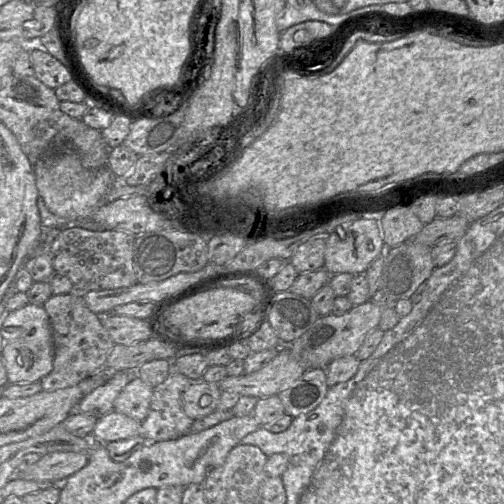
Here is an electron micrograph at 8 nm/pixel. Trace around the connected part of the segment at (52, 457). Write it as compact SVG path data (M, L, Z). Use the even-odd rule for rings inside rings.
M52 452L42 455L39 461L13 478L37 482L63 483L69 476L88 463L87 452Z

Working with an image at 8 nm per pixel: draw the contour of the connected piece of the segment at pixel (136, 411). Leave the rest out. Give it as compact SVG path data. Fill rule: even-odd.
M135 372L114 400L113 410L142 422L149 410L153 388L142 381Z

